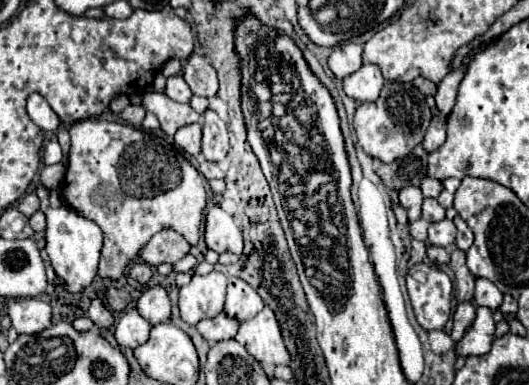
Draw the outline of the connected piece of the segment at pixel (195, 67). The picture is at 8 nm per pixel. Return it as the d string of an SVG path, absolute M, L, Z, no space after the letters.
M191 54L183 64L183 78L193 94L211 98L217 94L217 72L199 54Z

